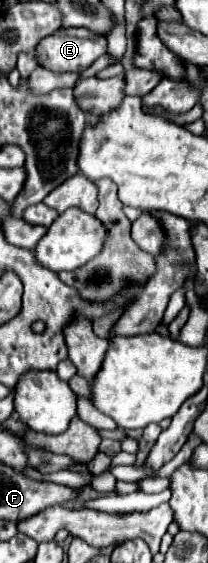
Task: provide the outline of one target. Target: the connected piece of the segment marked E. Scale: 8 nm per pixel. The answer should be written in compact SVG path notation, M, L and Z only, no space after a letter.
M62 27L44 37L34 55L50 71L82 73L106 51L106 35L96 35L84 27Z

